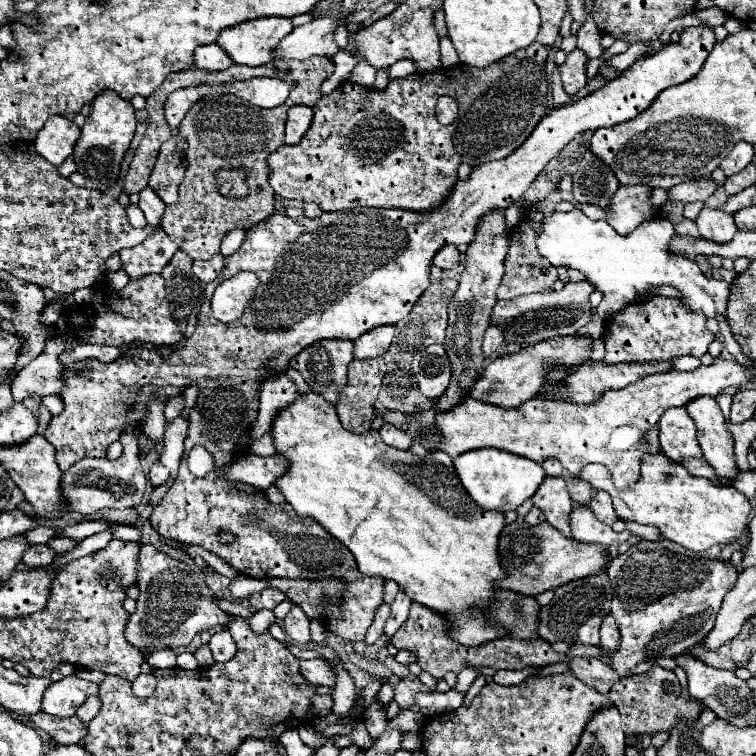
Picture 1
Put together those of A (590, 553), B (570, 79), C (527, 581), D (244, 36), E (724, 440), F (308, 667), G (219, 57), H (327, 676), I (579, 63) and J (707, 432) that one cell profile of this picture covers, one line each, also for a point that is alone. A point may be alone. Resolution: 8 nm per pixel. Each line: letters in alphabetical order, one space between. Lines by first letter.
A C
B I
D
E J
F H
G

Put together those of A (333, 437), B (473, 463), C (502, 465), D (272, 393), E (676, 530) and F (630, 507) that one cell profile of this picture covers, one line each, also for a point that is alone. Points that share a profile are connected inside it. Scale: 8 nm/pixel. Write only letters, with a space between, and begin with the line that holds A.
A
B C
D
E F

